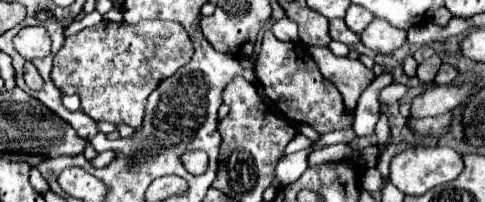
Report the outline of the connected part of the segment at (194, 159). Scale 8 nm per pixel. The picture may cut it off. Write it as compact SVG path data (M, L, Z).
M201 150L185 152L181 160L183 160L183 166L185 166L191 174L203 174L203 172L207 170L207 164L209 164L207 154L203 154Z

